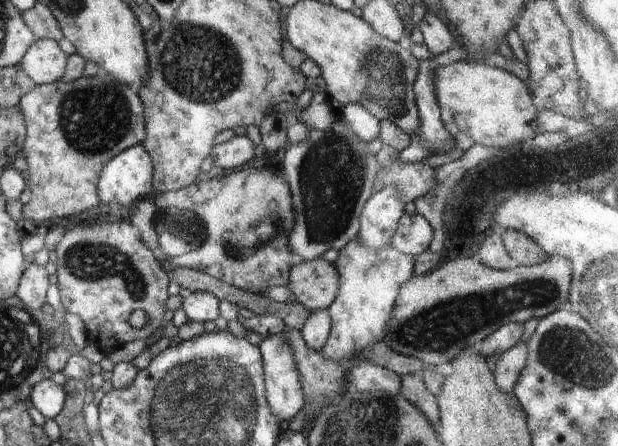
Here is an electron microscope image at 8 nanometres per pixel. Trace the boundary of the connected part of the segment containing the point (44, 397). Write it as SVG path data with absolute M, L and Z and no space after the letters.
M52 378L32 387L29 406L36 407L45 418L54 418L64 406L65 392Z

